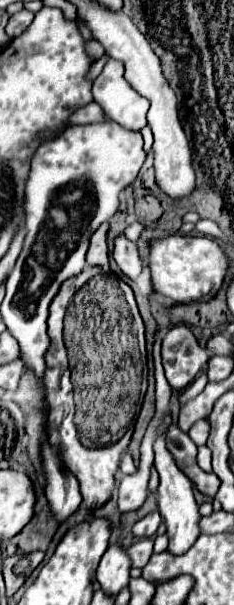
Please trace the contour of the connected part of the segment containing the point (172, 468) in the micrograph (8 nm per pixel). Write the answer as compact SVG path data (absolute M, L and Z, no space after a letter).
M166 415L166 419L164 419L164 429L162 429L162 433L158 435L158 439L156 439L156 443L154 443L154 453L156 453L156 459L154 459L154 465L156 465L156 469L158 469L158 473L160 473L160 487L158 487L158 509L160 509L160 515L162 515L162 519L164 519L164 523L166 523L166 535L168 535L168 539L170 539L170 545L168 545L168 551L172 551L172 555L184 555L184 551L188 551L188 547L192 547L192 543L196 543L196 539L200 537L200 533L202 533L202 529L200 529L200 519L202 519L202 515L200 515L200 511L198 511L198 505L196 505L196 499L194 499L194 491L192 491L192 483L188 481L188 477L176 467L176 463L174 463L174 459L172 459L172 455L168 453L168 449L164 447L164 431L166 431L166 427L168 427L168 423L170 423L170 415Z

